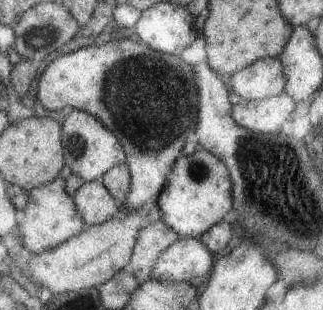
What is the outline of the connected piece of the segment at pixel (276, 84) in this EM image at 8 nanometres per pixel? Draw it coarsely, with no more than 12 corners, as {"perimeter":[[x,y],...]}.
{"perimeter":[[279,58],[257,60],[231,76],[243,100],[283,90]]}

